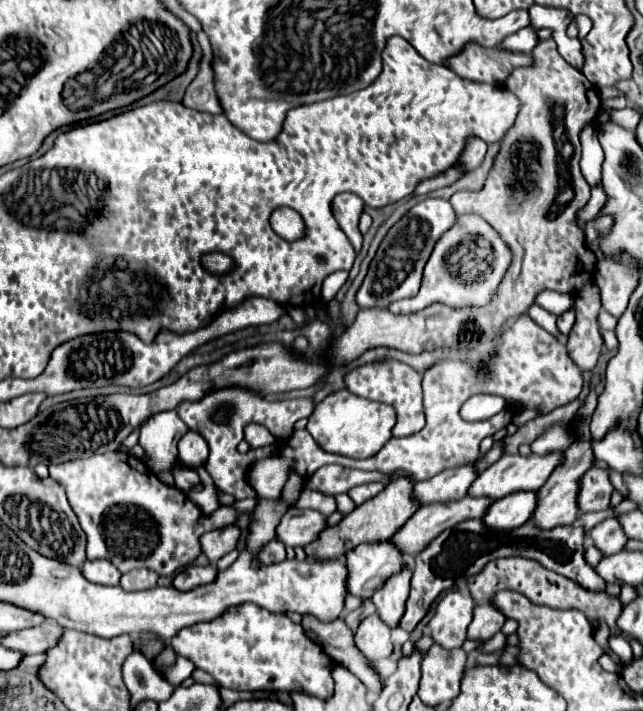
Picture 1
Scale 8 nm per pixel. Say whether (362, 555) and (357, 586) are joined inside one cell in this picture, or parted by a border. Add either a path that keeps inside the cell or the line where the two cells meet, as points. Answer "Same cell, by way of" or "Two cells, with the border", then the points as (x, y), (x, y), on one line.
Same cell, by way of (374, 560)

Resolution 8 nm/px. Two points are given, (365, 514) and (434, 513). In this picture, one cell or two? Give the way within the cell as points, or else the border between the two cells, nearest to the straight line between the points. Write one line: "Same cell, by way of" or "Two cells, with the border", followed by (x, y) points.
Two cells, with the border (392, 540), (392, 537), (407, 523), (407, 520), (409, 520), (409, 518), (413, 517), (413, 514), (417, 512), (420, 506)

